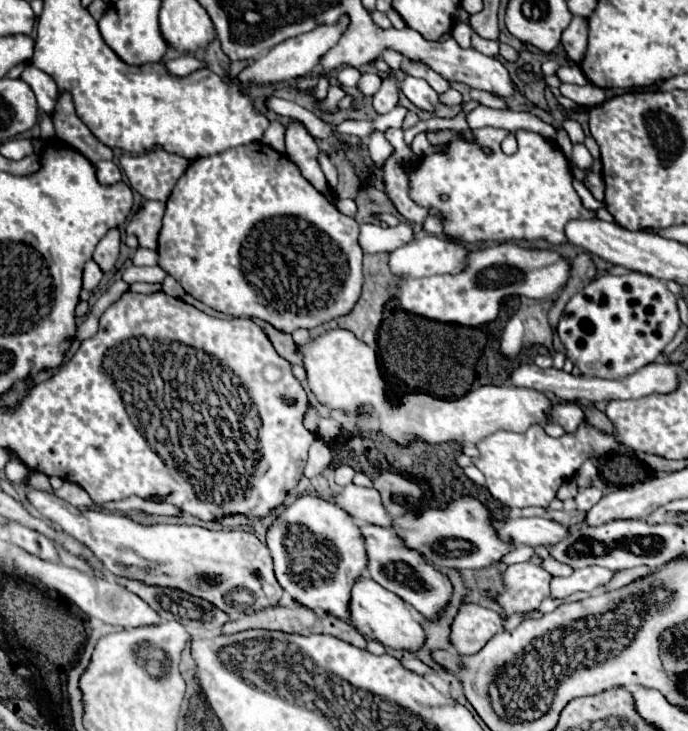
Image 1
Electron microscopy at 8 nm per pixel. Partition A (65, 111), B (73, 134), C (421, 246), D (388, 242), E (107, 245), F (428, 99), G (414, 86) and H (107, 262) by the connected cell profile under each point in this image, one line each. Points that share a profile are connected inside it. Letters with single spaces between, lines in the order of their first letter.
A B
C
D
E H
F G

